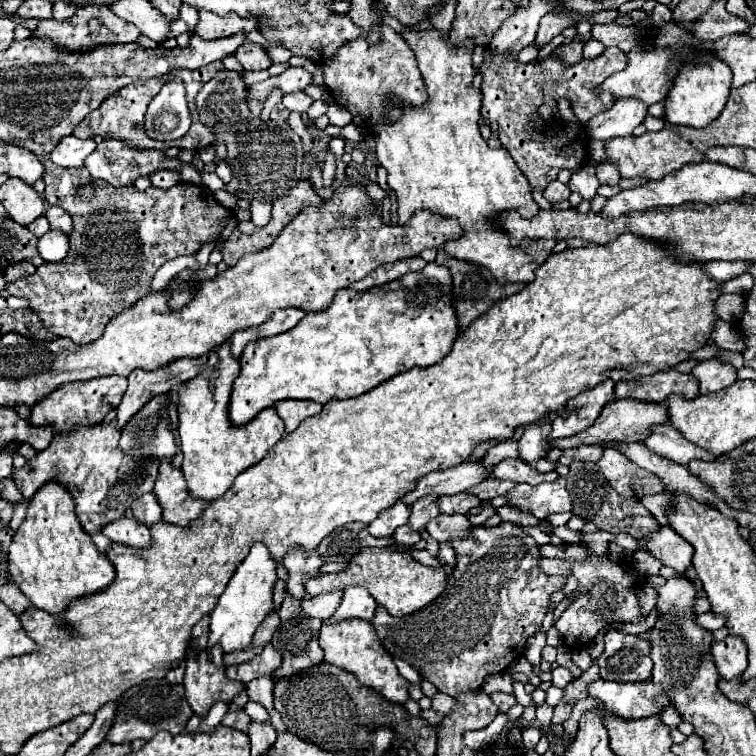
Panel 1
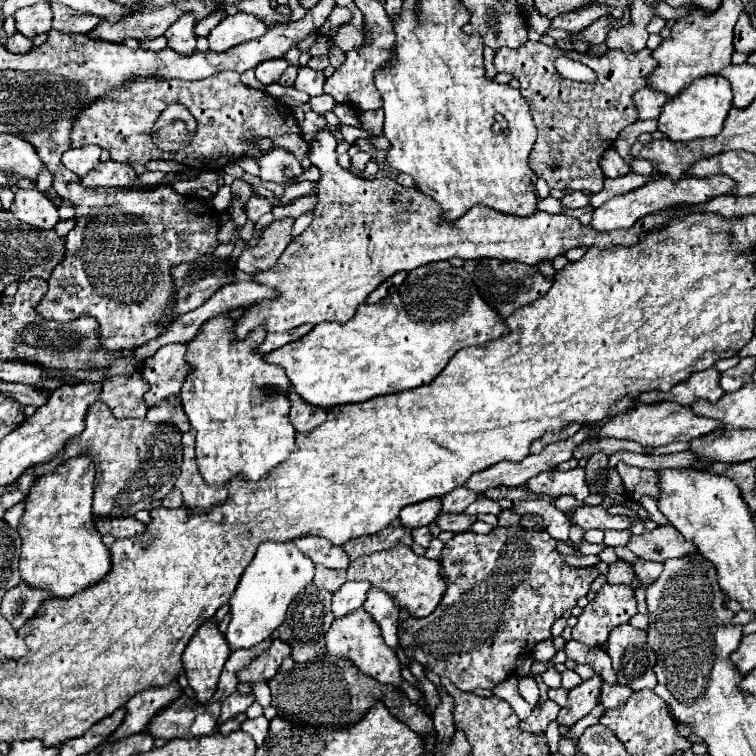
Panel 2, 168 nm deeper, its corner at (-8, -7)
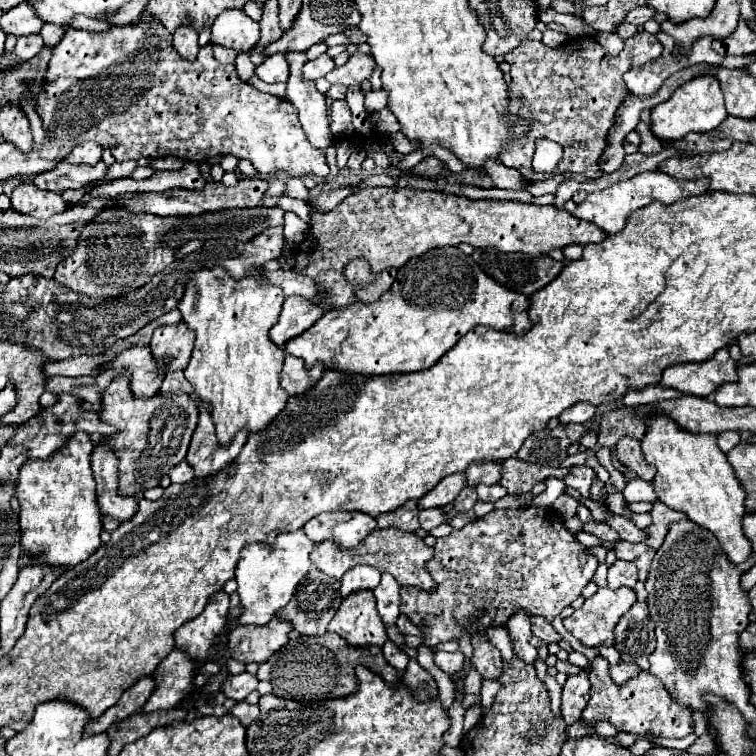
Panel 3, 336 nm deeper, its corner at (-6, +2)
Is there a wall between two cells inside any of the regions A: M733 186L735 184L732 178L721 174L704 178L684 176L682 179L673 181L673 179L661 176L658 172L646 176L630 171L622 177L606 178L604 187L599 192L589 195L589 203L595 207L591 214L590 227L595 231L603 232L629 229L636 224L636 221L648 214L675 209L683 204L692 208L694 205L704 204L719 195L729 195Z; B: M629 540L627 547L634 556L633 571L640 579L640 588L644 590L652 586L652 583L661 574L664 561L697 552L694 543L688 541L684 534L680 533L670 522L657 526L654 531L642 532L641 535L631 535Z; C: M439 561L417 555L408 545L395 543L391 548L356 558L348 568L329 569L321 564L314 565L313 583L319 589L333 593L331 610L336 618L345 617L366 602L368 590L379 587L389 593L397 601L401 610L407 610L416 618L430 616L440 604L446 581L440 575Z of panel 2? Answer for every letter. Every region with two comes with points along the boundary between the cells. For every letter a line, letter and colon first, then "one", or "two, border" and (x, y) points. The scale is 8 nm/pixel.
A: two, border (661, 176), (654, 177), (633, 190), (612, 196), (595, 208)
B: two, border (634, 558), (643, 557), (647, 560), (656, 560), (662, 564)
C: two, border (373, 586), (367, 580), (346, 580), (333, 594)

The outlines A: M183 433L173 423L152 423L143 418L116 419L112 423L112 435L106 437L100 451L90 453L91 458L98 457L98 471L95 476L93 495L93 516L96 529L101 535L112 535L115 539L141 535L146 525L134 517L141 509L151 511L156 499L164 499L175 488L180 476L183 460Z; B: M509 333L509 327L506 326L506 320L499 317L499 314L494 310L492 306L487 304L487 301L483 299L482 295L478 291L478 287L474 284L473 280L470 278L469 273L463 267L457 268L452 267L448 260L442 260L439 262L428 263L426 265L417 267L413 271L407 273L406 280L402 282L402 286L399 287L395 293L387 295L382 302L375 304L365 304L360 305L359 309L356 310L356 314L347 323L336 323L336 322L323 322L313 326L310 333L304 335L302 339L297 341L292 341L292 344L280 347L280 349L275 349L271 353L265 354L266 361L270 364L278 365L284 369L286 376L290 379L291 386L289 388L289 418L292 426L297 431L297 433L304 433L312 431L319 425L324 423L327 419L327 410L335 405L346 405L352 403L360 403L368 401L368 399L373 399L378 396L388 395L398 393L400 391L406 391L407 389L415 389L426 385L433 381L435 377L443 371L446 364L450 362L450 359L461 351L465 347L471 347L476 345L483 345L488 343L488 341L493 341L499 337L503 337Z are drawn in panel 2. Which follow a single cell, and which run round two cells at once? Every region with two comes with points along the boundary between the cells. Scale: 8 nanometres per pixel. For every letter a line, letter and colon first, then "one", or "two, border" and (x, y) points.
A: two, border (94, 516), (114, 516), (133, 516)
B: two, border (289, 393), (296, 392), (310, 404), (326, 410)

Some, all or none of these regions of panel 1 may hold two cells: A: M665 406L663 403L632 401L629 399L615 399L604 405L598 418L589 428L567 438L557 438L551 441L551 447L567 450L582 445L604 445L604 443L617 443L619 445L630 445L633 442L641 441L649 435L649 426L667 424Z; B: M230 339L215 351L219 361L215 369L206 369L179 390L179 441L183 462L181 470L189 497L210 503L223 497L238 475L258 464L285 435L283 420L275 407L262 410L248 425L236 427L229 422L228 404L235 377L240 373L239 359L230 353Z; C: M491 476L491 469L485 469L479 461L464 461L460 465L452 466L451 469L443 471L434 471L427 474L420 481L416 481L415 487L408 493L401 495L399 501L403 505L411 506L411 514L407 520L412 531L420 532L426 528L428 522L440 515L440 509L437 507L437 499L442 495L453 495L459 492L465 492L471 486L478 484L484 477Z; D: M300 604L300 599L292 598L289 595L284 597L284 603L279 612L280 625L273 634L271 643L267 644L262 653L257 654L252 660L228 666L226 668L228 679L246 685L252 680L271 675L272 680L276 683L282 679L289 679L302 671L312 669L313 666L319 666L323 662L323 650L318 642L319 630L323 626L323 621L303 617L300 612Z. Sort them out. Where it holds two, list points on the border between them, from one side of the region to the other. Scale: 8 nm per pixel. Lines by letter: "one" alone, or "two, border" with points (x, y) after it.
A: one
B: one
C: two, border (438, 497), (435, 494), (427, 493), (410, 505)
D: two, border (271, 642), (281, 655), (281, 661), (279, 668), (270, 674)

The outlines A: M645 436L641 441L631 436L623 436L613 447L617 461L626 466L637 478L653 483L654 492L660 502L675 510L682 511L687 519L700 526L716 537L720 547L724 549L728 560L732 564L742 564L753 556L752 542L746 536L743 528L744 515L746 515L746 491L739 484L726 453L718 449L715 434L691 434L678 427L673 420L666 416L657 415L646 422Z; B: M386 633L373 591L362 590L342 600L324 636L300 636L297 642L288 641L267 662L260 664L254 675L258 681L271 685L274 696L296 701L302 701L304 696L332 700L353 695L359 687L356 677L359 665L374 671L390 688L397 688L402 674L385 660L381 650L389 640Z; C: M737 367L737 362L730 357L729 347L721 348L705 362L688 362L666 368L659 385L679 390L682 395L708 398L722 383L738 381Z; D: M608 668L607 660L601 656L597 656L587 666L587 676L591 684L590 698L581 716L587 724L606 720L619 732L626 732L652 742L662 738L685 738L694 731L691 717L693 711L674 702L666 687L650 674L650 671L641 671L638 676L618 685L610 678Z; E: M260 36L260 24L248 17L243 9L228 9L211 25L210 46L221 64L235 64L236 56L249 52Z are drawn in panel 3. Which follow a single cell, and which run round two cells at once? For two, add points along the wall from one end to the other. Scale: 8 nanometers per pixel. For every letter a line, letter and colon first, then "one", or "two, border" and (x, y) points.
A: two, border (641, 441), (642, 455), (655, 471), (652, 479), (653, 482)
B: two, border (327, 631), (338, 633), (349, 644), (356, 647), (374, 645), (380, 649)
C: one
D: one
E: two, border (211, 43), (213, 42), (239, 52)

